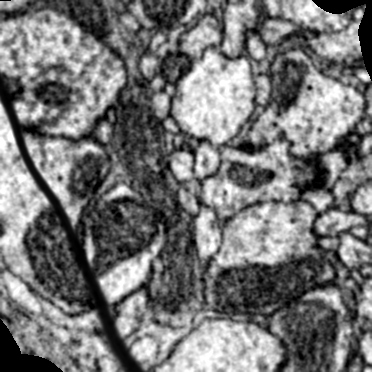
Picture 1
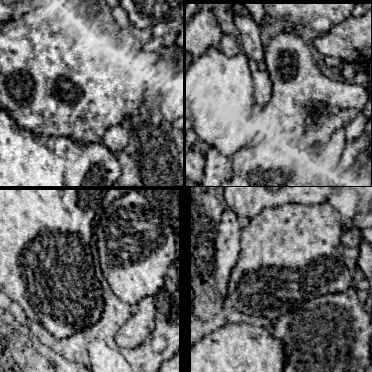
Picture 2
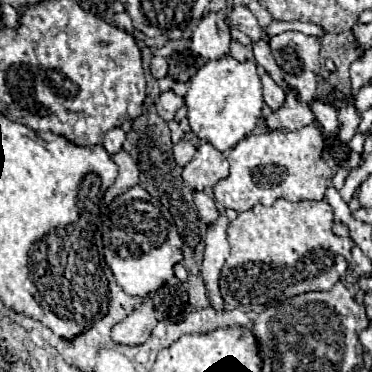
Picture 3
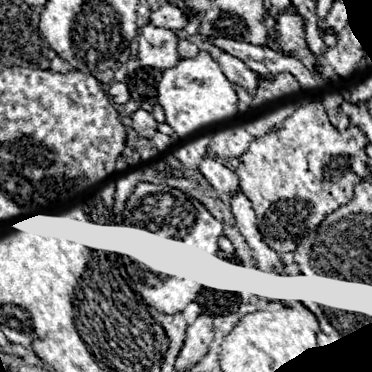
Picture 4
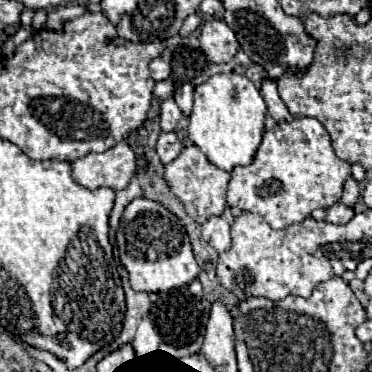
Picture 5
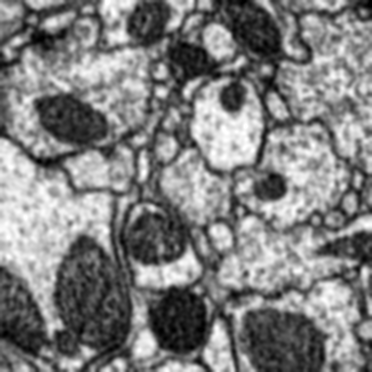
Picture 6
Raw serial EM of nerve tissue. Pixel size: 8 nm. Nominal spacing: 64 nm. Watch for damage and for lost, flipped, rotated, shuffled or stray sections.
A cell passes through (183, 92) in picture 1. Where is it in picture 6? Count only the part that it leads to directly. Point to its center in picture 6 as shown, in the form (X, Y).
(228, 125)

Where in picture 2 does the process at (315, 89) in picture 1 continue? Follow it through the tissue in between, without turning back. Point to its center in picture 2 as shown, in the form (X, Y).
(299, 89)

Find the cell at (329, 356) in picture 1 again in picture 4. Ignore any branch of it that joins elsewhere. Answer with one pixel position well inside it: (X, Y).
(363, 260)

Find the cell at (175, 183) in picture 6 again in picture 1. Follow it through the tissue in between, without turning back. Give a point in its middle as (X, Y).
(207, 164)

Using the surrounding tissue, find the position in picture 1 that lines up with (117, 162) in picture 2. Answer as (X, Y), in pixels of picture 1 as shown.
(106, 162)

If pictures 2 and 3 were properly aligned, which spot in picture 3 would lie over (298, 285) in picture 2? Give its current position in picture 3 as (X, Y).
(287, 280)

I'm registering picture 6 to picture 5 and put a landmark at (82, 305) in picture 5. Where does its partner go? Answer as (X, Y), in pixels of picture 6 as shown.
(82, 305)

